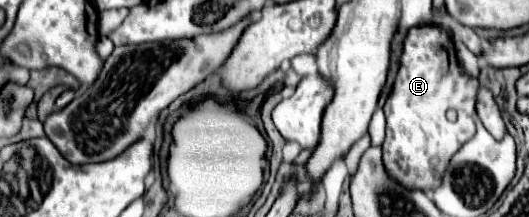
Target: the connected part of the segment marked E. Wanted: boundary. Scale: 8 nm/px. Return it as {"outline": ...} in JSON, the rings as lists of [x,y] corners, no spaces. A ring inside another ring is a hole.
{"outline":[[[434,25],[412,27],[404,39],[400,69],[384,103],[384,165],[408,189],[432,191],[450,157],[476,133],[474,105],[478,79],[462,75],[450,37]],[[448,61],[448,67],[446,67]]]}

